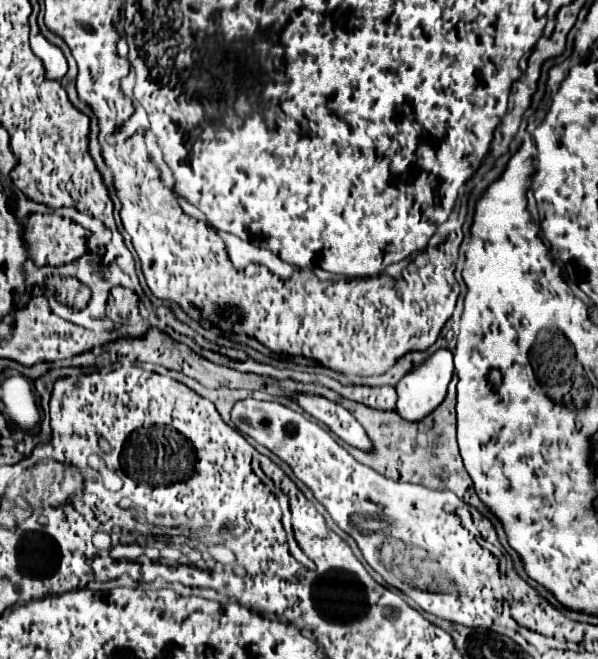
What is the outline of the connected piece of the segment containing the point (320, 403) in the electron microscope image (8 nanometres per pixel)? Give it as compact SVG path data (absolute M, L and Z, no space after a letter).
M299 394L295 396L297 404L309 412L313 418L317 418L321 424L325 424L335 436L339 436L345 444L363 450L363 452L373 452L373 444L369 436L365 434L363 426L353 418L353 414L343 408L341 404L329 402L323 396L307 396Z

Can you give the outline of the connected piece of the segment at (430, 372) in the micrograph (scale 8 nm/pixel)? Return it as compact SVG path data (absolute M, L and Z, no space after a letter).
M445 348L437 350L427 362L423 362L421 366L415 366L397 384L397 414L407 422L421 422L445 400L451 376L453 376L453 354Z

